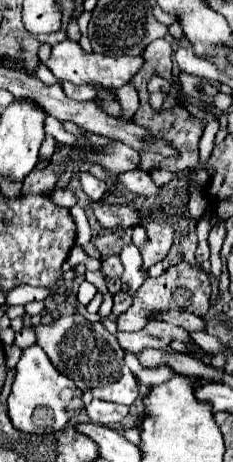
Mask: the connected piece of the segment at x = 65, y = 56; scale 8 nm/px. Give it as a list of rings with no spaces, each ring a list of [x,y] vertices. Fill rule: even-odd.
[[[64,40],[56,46],[52,46],[50,58],[44,62],[48,70],[58,78],[58,80],[68,80],[72,84],[86,84],[86,82],[96,82],[102,88],[120,88],[132,80],[132,76],[142,68],[144,58],[142,56],[106,56],[106,54],[86,54],[78,42],[74,40]]]

